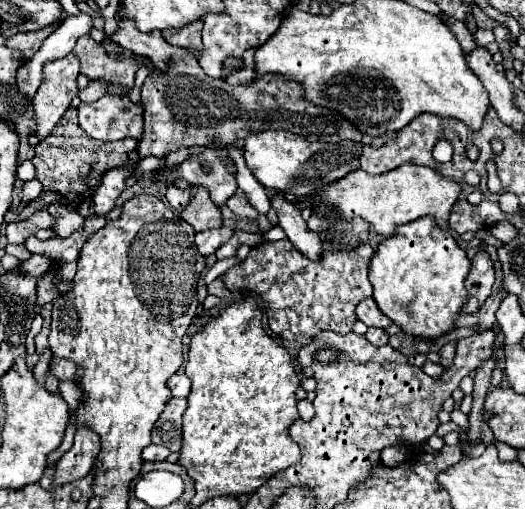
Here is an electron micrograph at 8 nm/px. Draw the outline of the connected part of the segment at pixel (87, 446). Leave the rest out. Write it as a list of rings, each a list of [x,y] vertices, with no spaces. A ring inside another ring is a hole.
[[[83,427],[83,431],[77,431],[73,447],[55,465],[51,491],[57,491],[65,483],[85,477],[91,471],[97,453],[99,453],[99,437],[93,431],[87,431],[87,427]]]

